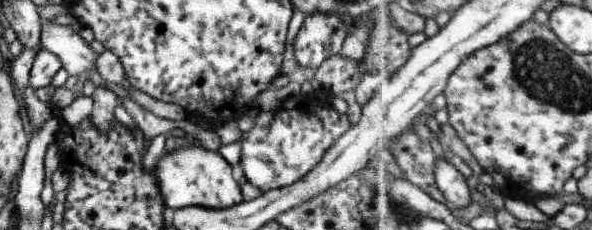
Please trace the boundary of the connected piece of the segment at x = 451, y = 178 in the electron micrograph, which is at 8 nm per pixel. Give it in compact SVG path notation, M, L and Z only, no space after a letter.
M444 157L436 162L436 181L453 209L465 208L472 203L467 177Z

